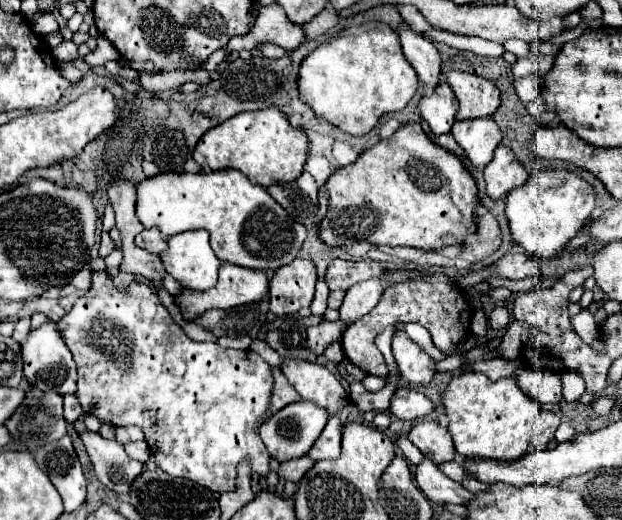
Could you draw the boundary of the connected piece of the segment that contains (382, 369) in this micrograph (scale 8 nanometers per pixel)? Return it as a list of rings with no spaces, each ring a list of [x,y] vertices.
[[[426,274],[422,278],[412,278],[410,282],[404,282],[404,284],[388,286],[380,302],[374,306],[374,310],[346,328],[342,336],[342,346],[344,346],[348,360],[356,364],[358,368],[362,368],[366,374],[388,377],[389,370],[382,352],[374,344],[376,336],[384,328],[388,328],[390,324],[398,324],[398,322],[404,322],[404,324],[418,322],[432,334],[436,348],[452,354],[456,346],[464,342],[466,336],[470,334],[470,318],[472,318],[472,306],[460,294],[460,290],[450,284],[450,278],[444,274]]]

